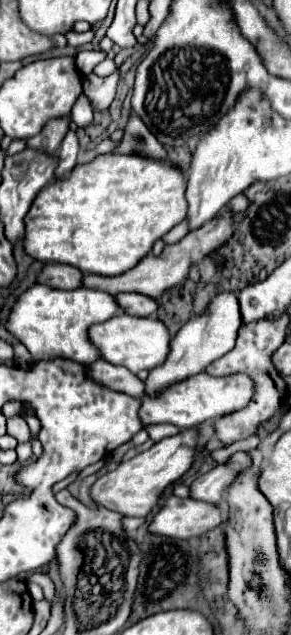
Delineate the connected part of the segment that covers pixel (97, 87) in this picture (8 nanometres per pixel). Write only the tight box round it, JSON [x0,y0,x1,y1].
[83,66,119,110]

